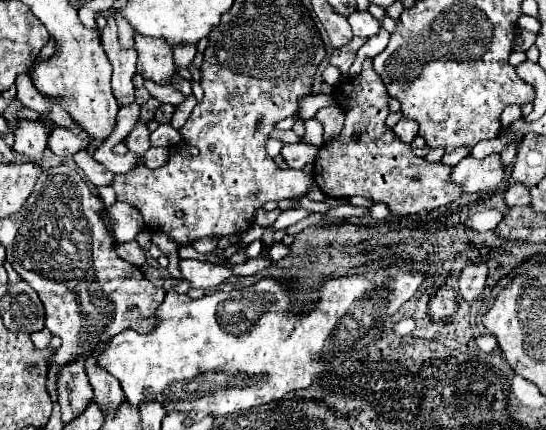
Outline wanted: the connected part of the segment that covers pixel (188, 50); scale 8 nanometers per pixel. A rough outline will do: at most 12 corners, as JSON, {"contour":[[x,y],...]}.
{"contour":[[176,45],[176,67],[188,67],[196,55],[196,45]]}

